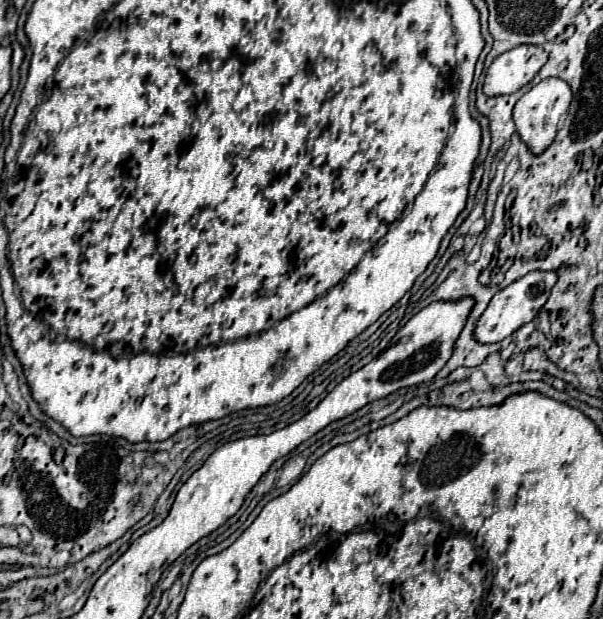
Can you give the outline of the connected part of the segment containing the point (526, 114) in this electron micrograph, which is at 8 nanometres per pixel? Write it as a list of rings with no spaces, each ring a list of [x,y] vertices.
[[[549,77],[549,79],[539,81],[535,87],[531,87],[517,101],[517,105],[513,109],[513,119],[515,119],[515,125],[517,125],[521,139],[531,147],[533,153],[541,153],[551,145],[551,141],[557,135],[559,117],[563,113],[567,113],[569,103],[571,103],[571,87],[563,79],[557,79],[557,77]]]

